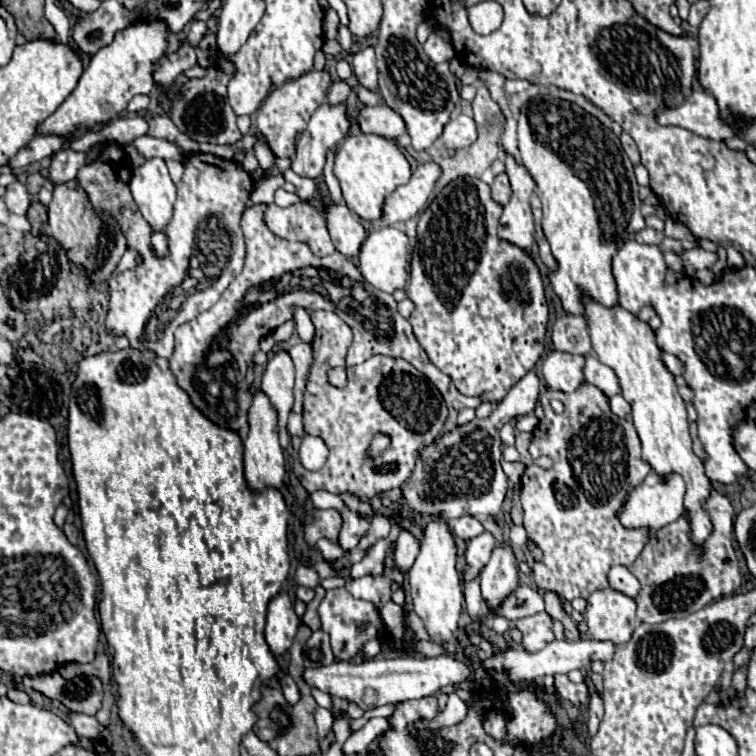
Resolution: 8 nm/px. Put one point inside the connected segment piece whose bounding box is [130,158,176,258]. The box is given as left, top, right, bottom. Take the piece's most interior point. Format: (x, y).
(153, 190)

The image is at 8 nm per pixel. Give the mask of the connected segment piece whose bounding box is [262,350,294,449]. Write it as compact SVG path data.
M278 350L268 360L266 372L262 376L262 390L278 410L279 440L283 449L290 446L286 420L294 404L292 388L294 388L294 362L286 350Z

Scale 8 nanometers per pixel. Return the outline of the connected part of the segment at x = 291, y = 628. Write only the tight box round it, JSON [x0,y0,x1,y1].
[266,592,300,654]

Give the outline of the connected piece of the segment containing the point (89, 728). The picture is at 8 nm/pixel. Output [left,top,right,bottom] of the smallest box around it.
[70,714,104,740]

